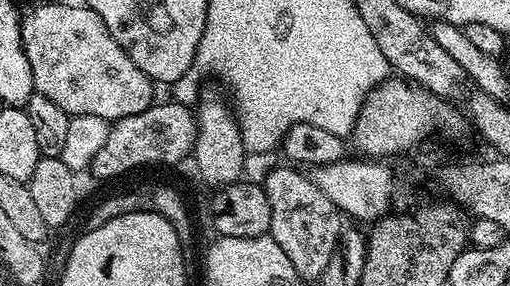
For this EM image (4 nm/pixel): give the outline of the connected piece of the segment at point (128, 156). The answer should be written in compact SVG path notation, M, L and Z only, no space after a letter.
M158 101L135 116L118 118L107 132L107 141L99 148L91 167L91 174L97 178L117 178L128 170L140 166L169 166L181 162L193 153L197 139L197 116L190 107L181 102Z

